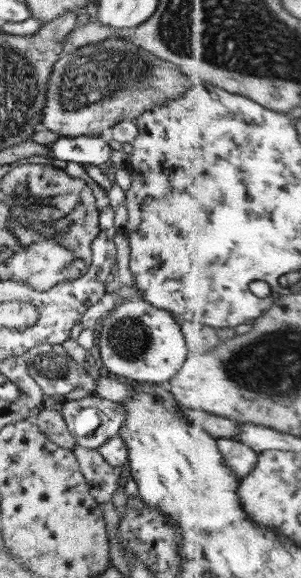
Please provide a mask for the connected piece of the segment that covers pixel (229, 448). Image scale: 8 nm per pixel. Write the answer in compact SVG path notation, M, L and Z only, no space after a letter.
M217 438L221 454L224 455L225 463L235 470L235 474L243 479L251 473L258 462L259 453L249 447L243 441L231 438Z

